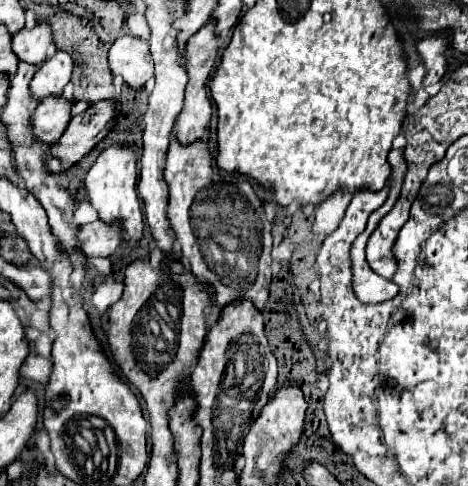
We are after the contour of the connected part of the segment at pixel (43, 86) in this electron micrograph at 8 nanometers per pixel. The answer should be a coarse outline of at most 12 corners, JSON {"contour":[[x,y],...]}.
{"contour":[[55,51],[35,73],[33,99],[59,97],[69,83],[73,59]]}

